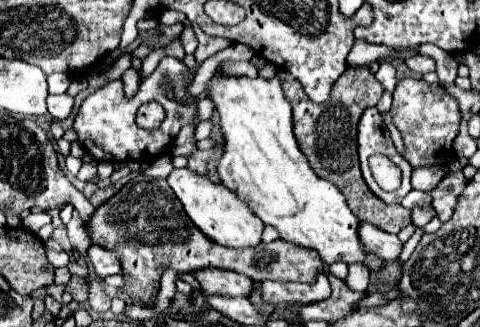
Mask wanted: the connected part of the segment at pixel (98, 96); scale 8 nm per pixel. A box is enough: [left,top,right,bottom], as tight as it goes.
[72,57,198,163]

